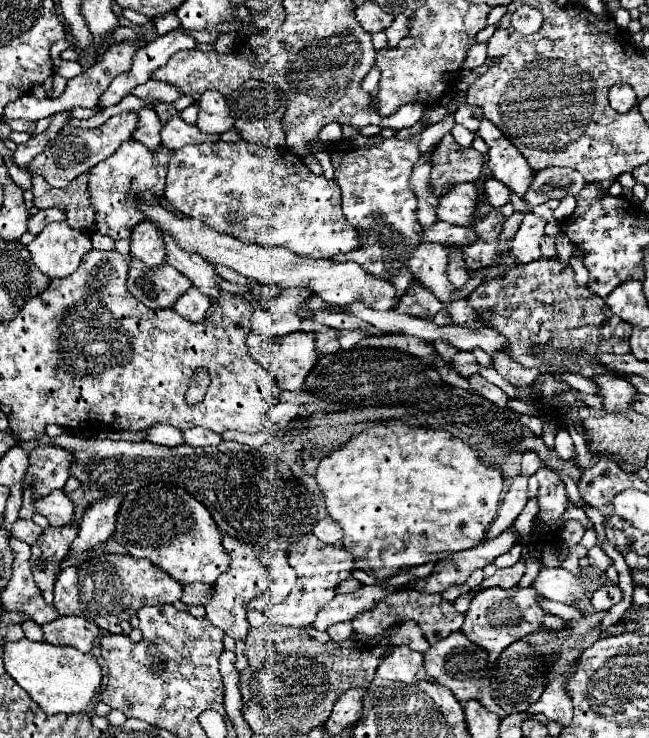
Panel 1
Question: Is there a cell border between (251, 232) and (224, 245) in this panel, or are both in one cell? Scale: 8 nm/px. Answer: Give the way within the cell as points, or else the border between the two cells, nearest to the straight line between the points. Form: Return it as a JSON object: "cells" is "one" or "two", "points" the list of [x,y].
{"cells":"two","points":[[186,217],[197,218],[210,226],[210,228],[222,234],[232,235],[234,238],[248,244],[277,246],[291,250],[306,258],[326,259]]}

